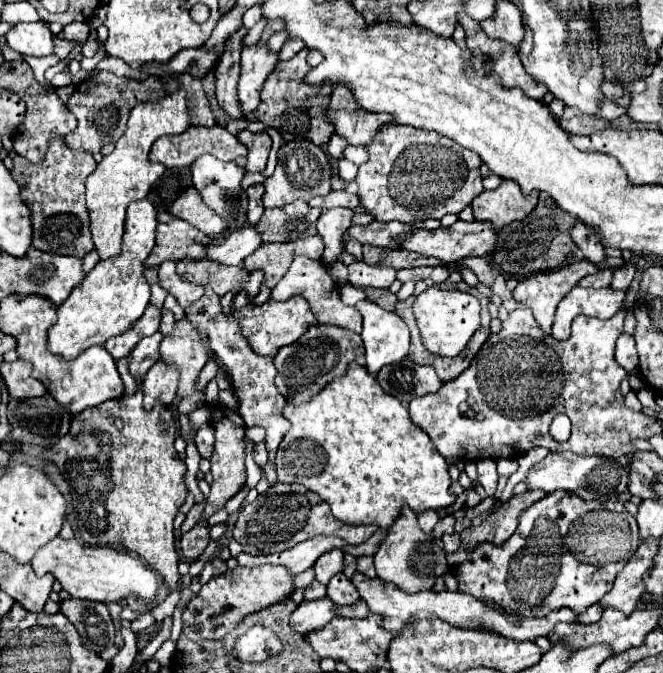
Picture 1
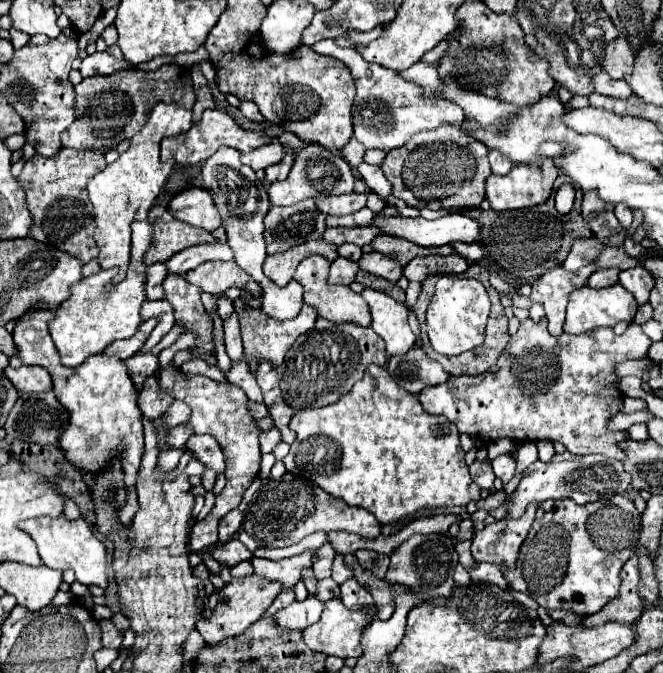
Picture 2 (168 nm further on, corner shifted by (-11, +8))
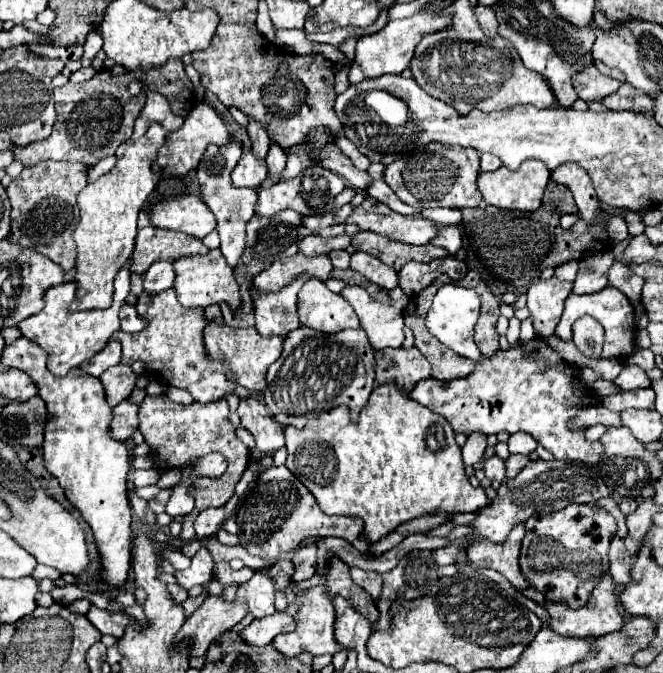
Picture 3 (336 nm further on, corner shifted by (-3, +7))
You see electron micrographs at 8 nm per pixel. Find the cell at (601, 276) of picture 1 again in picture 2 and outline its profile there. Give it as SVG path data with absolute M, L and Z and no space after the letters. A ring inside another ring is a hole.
M616 267L598 269L588 277L586 285L588 287L596 287L596 289L602 289L602 287L608 287L608 285L616 285L618 283L618 273L620 273L620 269L616 269Z

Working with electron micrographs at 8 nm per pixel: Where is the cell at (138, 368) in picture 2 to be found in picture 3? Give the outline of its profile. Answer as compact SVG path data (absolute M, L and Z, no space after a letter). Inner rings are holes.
M118 364L118 366L112 366L112 368L104 370L104 374L100 376L100 382L104 386L108 404L110 406L116 406L122 400L126 400L130 396L130 392L134 390L136 374L132 372L130 366Z

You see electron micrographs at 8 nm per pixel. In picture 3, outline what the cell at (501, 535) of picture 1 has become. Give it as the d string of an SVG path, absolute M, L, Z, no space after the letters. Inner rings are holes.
M524 524L512 528L508 540L504 544L494 544L488 540L478 540L468 548L468 558L474 568L492 568L506 576L518 590L526 590L528 580L520 570L520 546L524 538Z

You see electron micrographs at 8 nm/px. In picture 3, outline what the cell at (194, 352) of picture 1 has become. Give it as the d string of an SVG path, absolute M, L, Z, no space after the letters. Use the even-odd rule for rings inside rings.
M146 396L140 404L140 432L144 434L144 440L150 446L150 456L154 460L154 468L158 470L176 470L182 466L182 462L194 462L212 452L222 452L228 458L228 470L220 478L196 476L192 482L196 508L192 510L192 514L184 516L180 532L180 540L190 542L196 538L196 516L206 508L224 506L234 494L234 486L242 478L244 468L248 464L248 448L238 440L234 426L228 420L228 404L224 402L224 398L208 404L194 402L190 406L182 406L170 402L166 396Z

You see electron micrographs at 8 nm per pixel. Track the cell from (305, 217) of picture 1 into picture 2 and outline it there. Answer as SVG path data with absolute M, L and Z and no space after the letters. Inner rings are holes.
M312 199L290 207L270 207L264 217L264 239L268 253L278 253L312 239L326 231L326 215L320 213Z

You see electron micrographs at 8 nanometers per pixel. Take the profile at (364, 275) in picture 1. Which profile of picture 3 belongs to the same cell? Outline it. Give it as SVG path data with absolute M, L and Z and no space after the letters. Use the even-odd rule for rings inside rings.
M354 252L350 260L350 268L384 290L394 290L398 286L398 274L366 252Z

